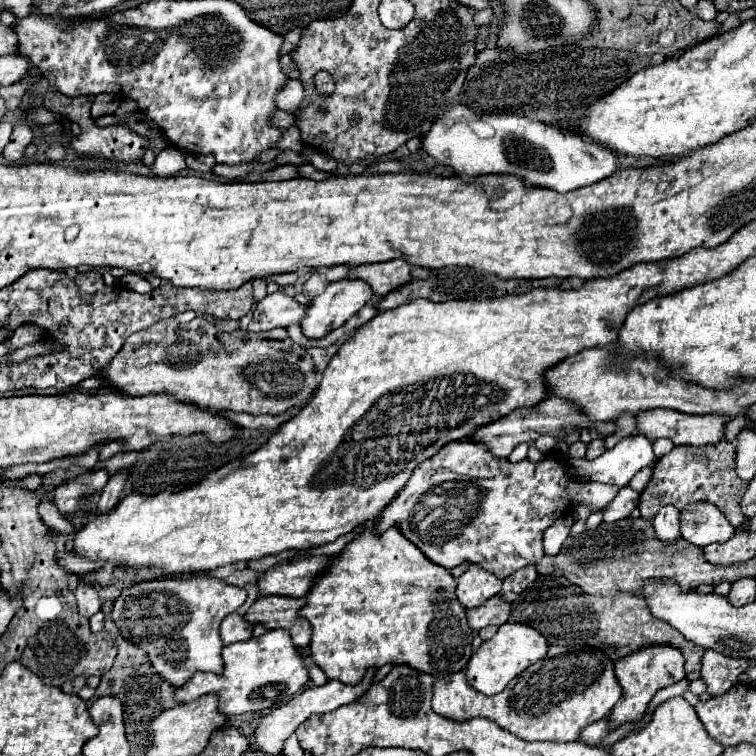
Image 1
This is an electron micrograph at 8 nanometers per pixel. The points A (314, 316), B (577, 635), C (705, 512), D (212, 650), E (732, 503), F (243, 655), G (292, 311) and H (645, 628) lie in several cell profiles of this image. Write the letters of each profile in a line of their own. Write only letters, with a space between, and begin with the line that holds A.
A
B H
C
D
E
F
G

